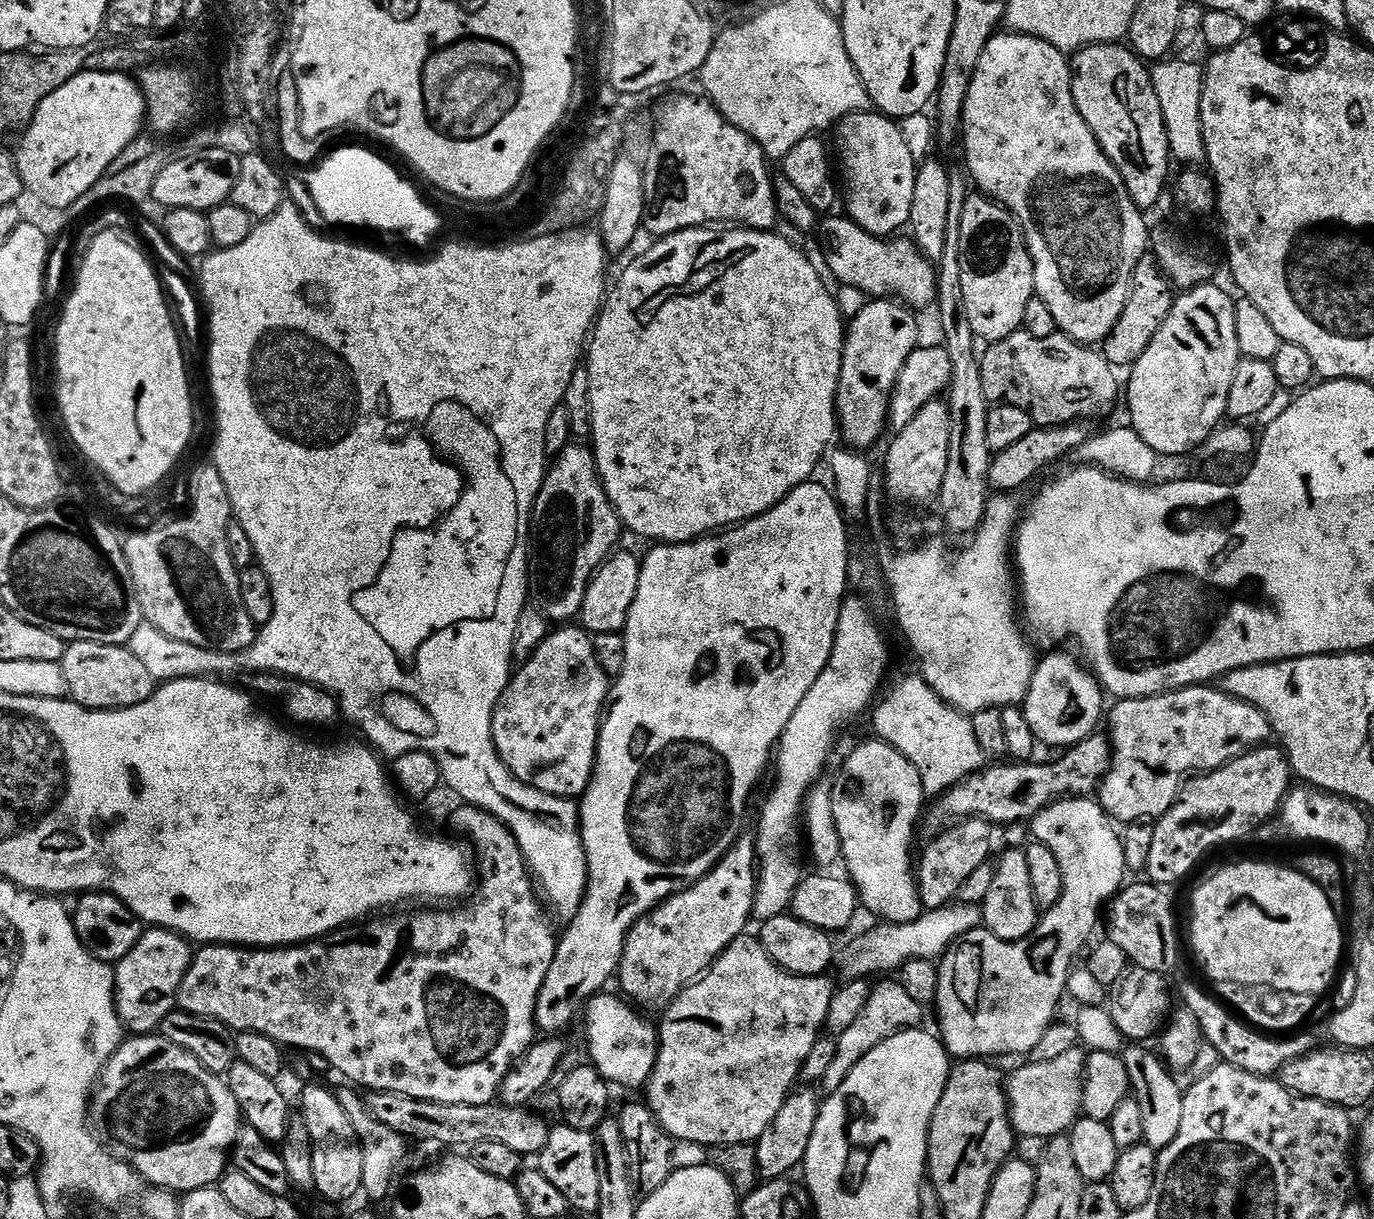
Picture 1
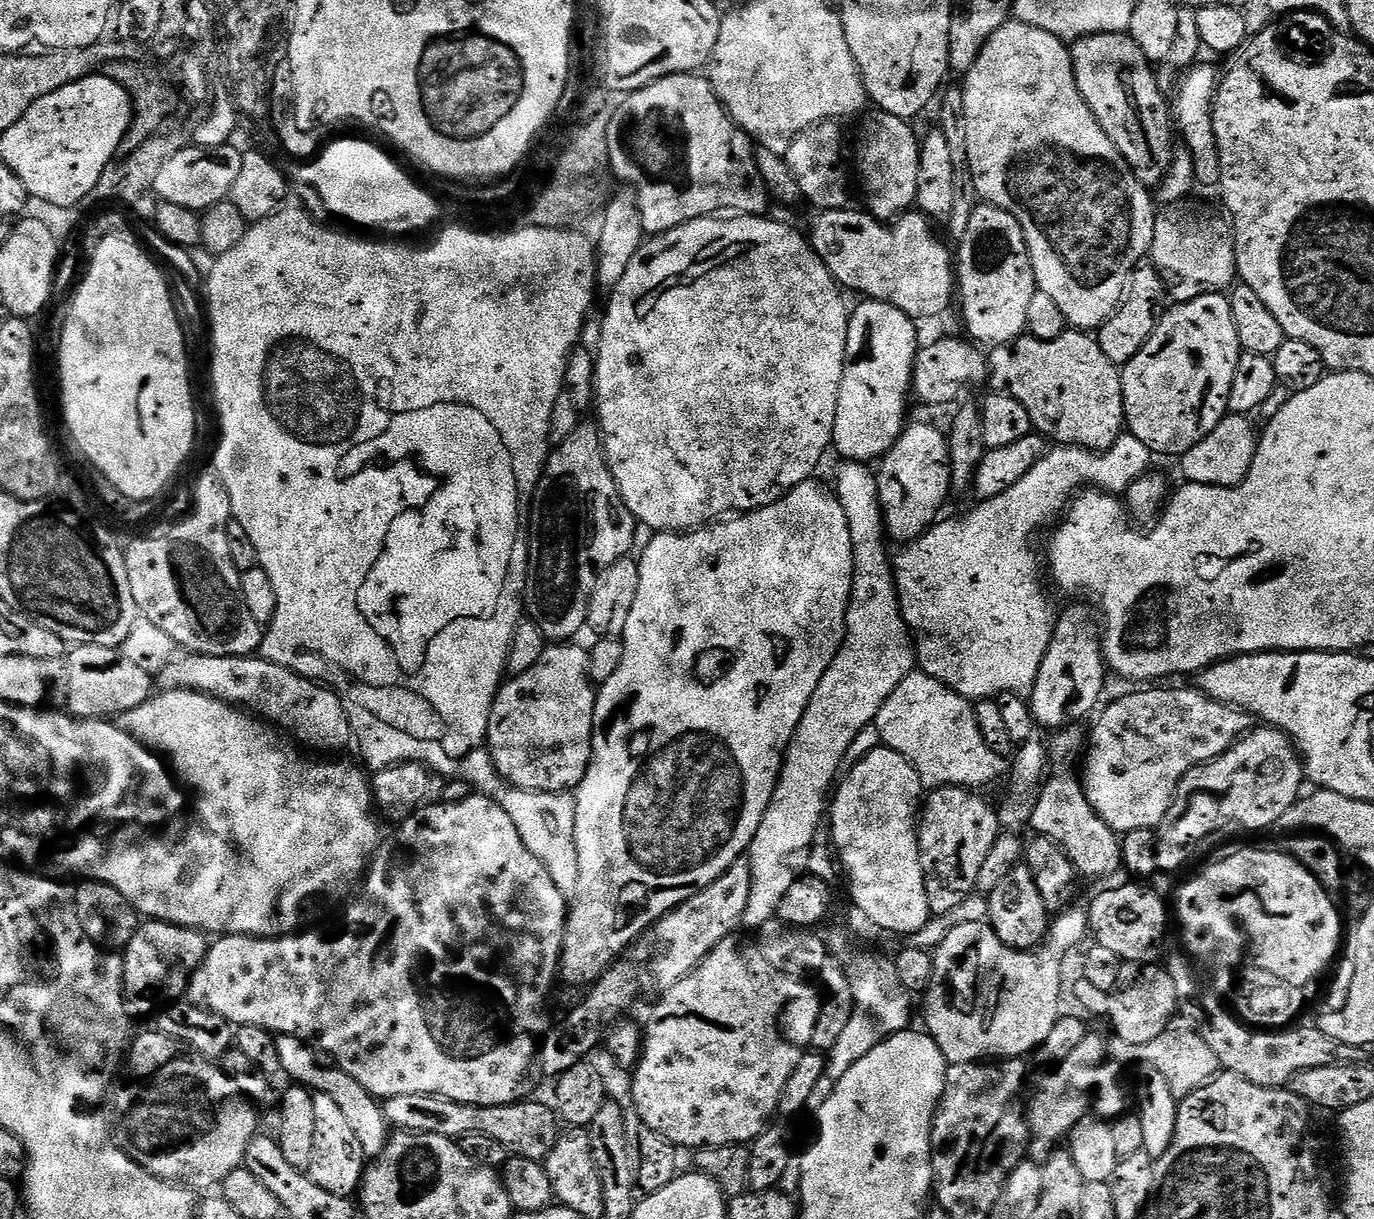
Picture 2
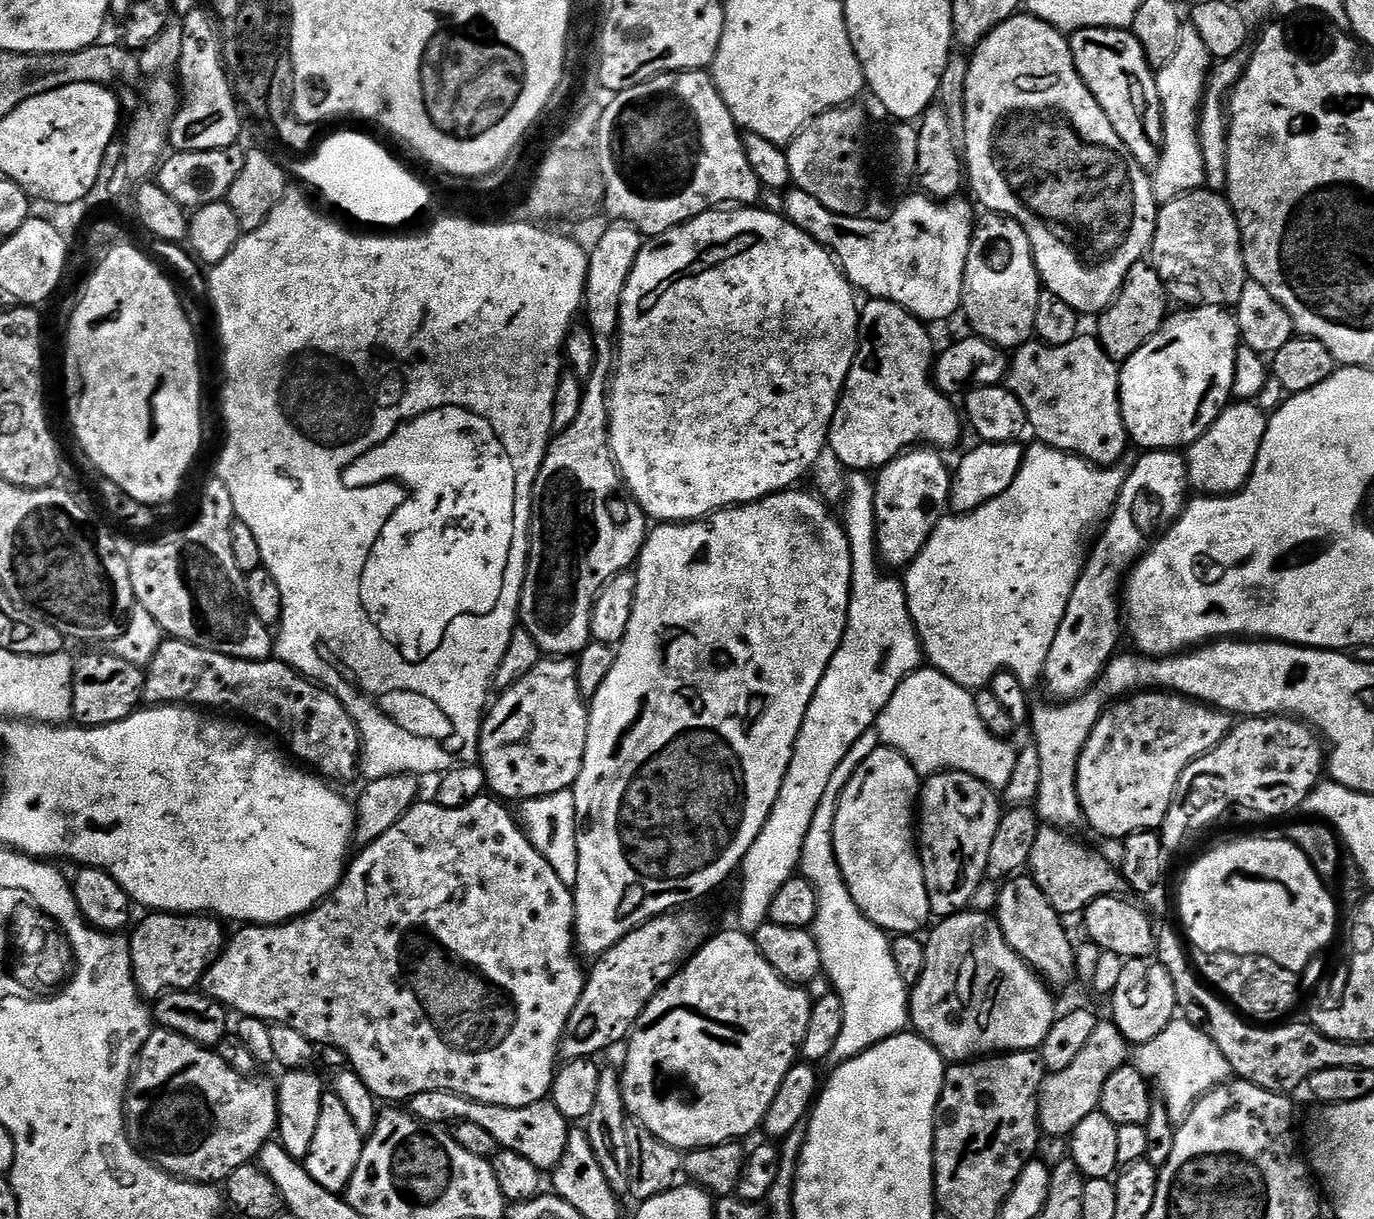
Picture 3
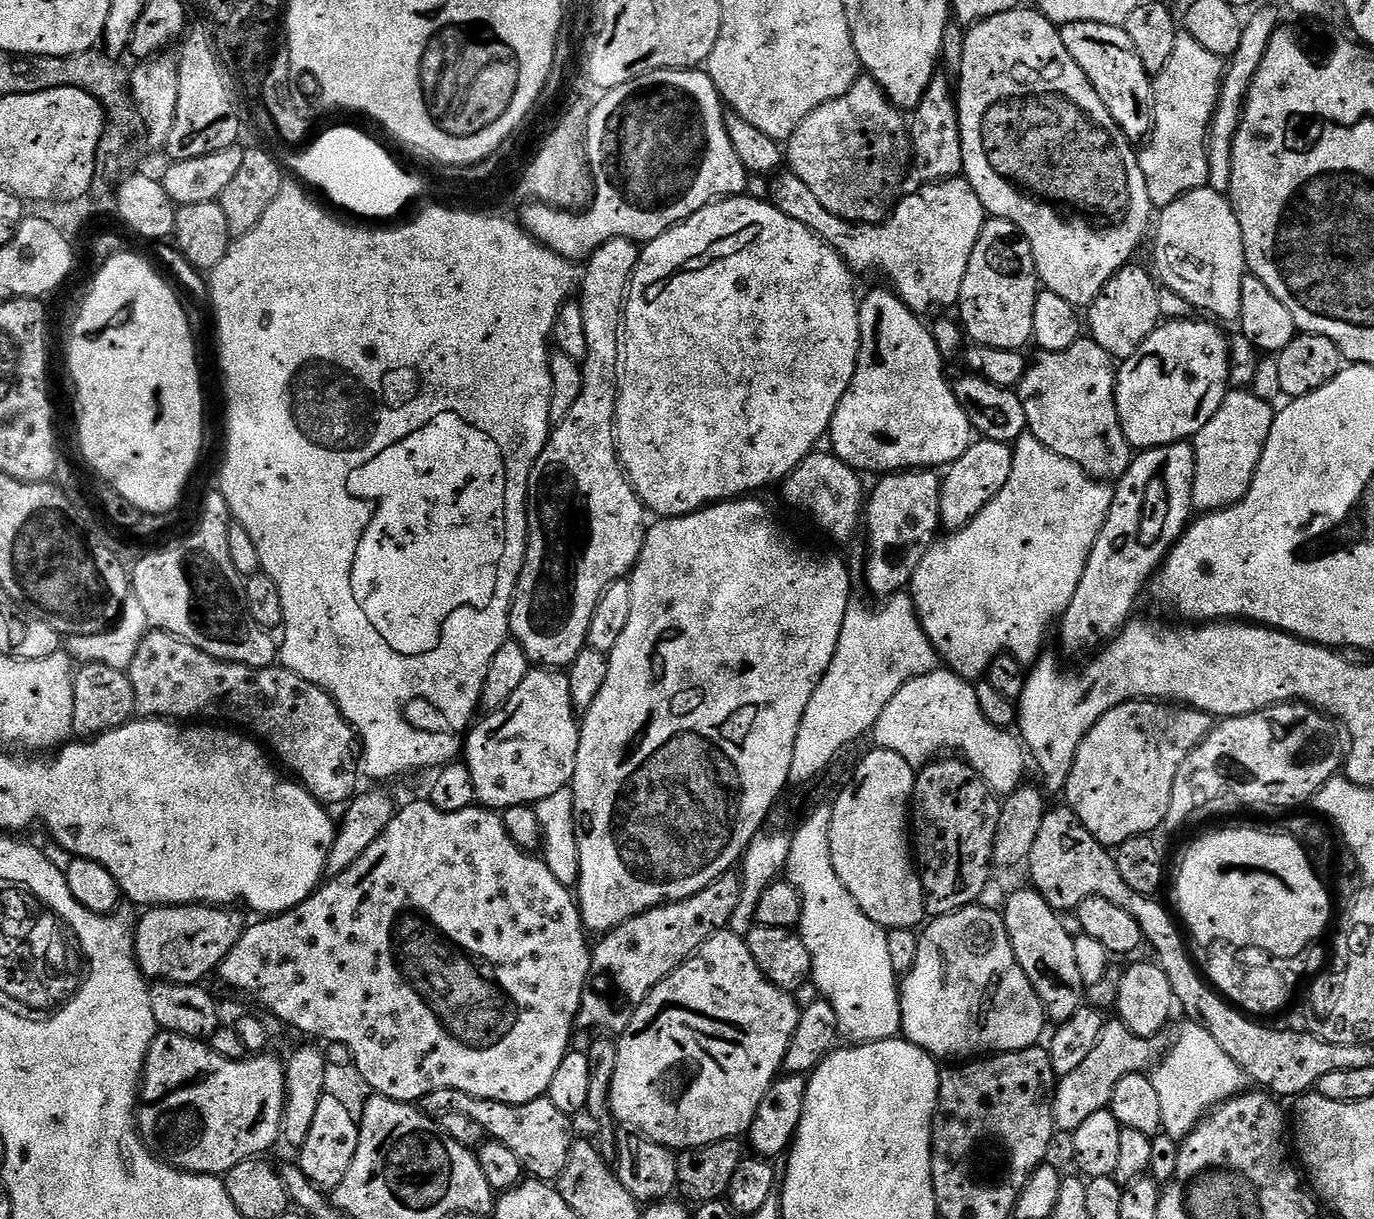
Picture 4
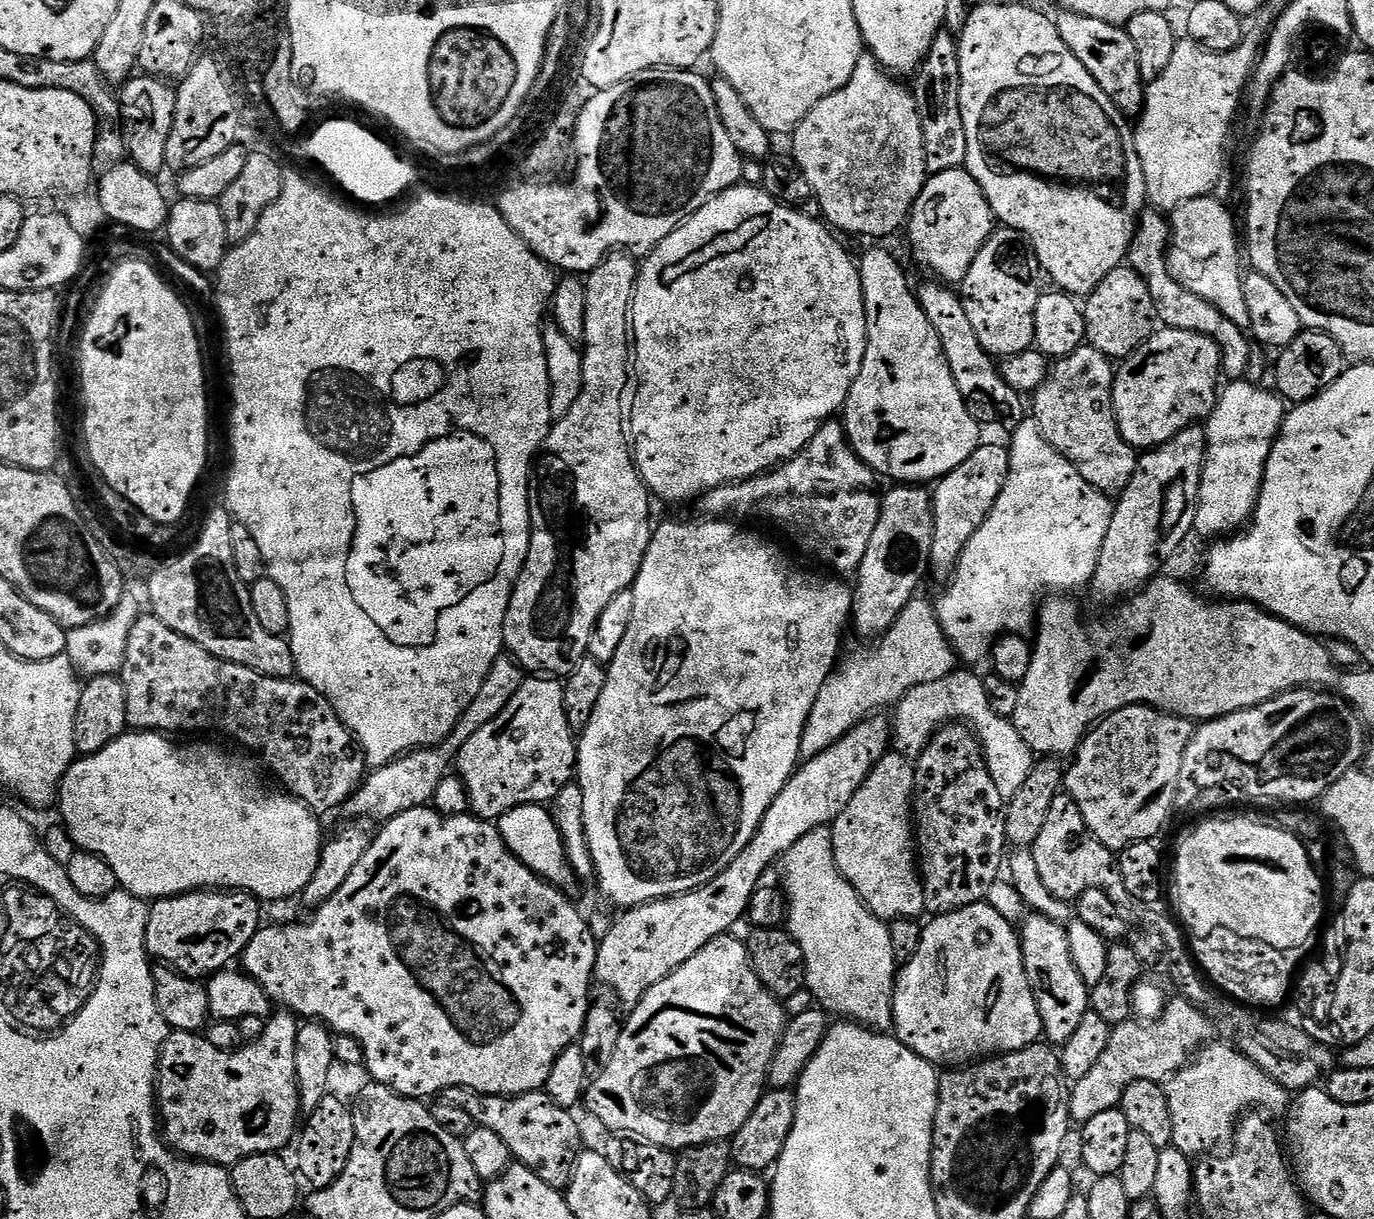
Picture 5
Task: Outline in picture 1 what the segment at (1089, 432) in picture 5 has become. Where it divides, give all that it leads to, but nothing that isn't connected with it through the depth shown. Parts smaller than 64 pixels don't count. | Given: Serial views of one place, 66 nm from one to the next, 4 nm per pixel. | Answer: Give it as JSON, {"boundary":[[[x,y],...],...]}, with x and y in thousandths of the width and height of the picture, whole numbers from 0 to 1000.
{"boundary":[[[745,271],[735,274],[735,277],[727,279],[725,282],[719,282],[715,286],[715,291],[713,293],[715,317],[717,321],[717,325],[719,327],[720,332],[724,333],[726,331],[740,331],[744,336],[747,336],[751,340],[752,349],[755,351],[772,351],[774,348],[782,348],[784,346],[791,345],[791,341],[803,341],[812,331],[812,327],[816,327],[817,325],[817,312],[814,312],[813,303],[804,294],[803,288],[798,287],[797,285],[791,282],[786,282],[783,279],[780,279],[778,276],[769,274],[767,276],[762,276],[761,277],[753,277],[753,274],[746,272]]]}

